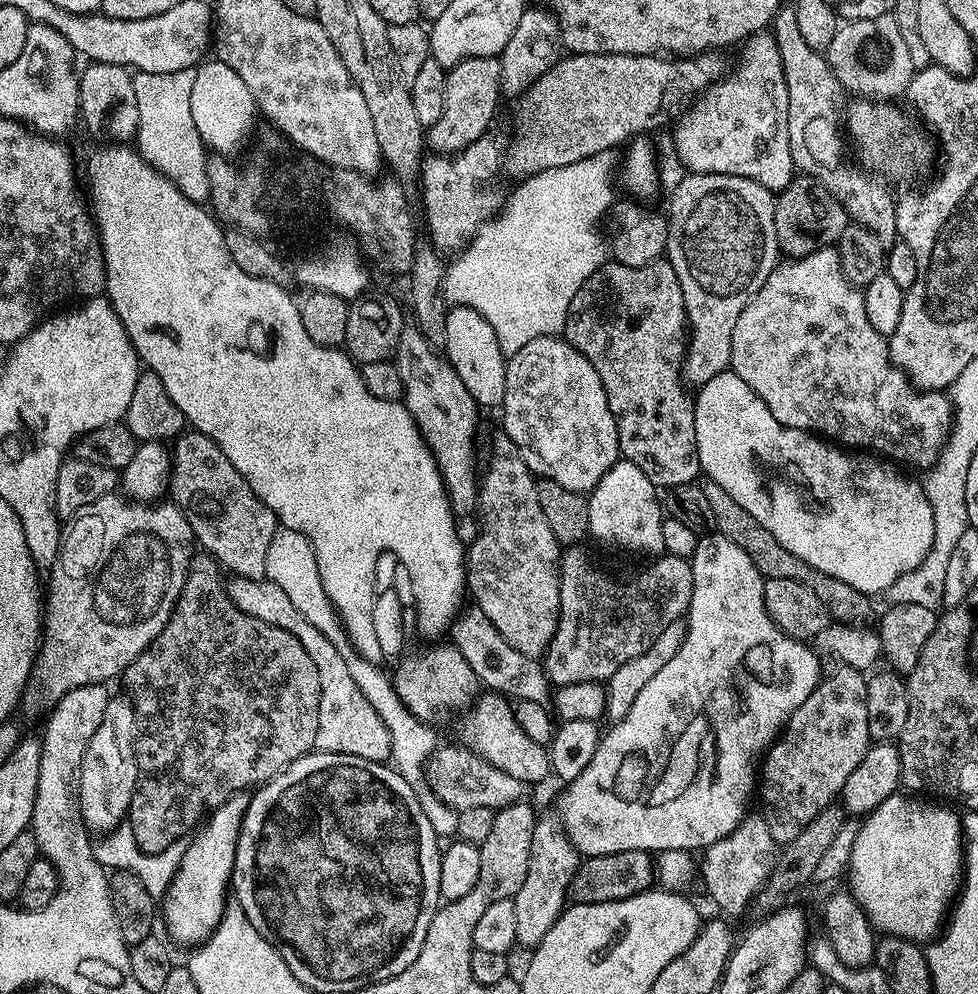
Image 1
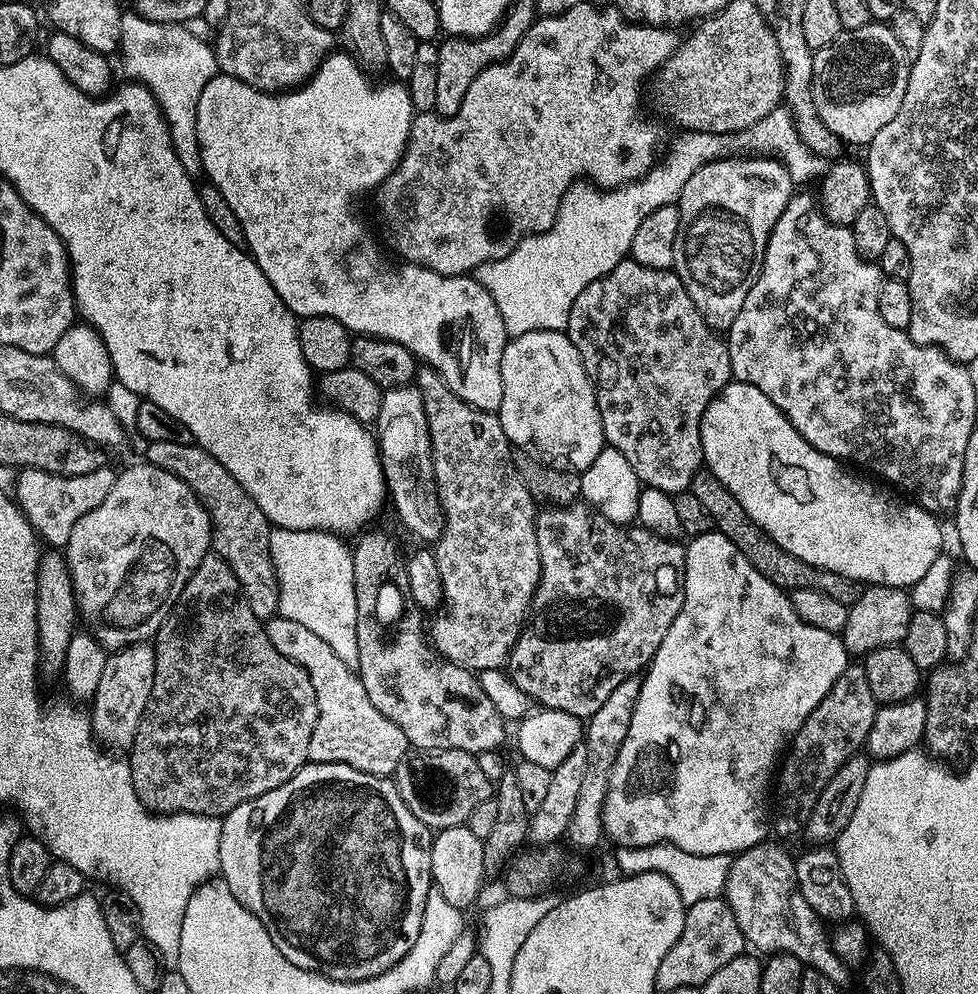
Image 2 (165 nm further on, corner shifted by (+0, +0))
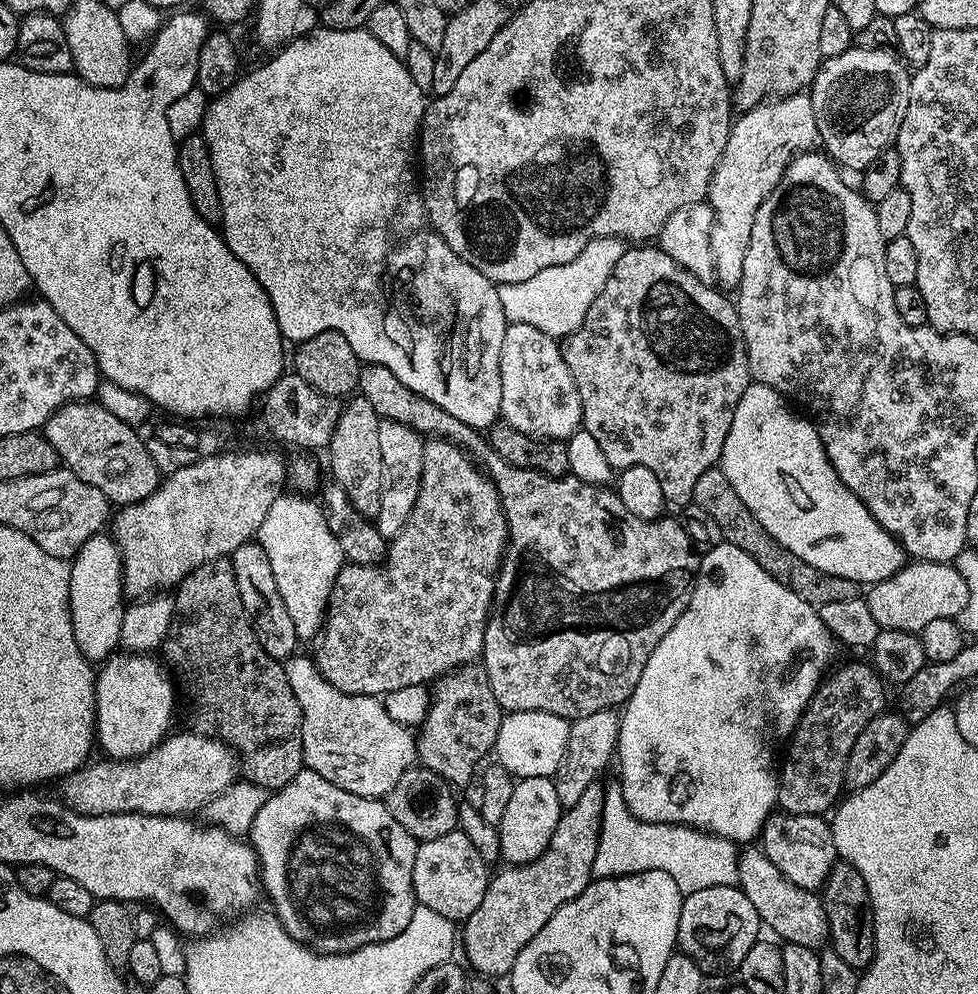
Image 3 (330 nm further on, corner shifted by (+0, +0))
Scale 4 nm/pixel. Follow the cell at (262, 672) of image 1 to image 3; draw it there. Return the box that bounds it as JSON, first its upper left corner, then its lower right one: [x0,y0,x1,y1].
[163,559,304,790]

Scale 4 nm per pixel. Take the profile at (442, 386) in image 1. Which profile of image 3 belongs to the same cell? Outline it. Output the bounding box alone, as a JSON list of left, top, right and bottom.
[374,420,425,538]

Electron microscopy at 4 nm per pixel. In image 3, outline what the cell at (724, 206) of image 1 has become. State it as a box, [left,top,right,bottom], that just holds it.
[706,91,817,289]

